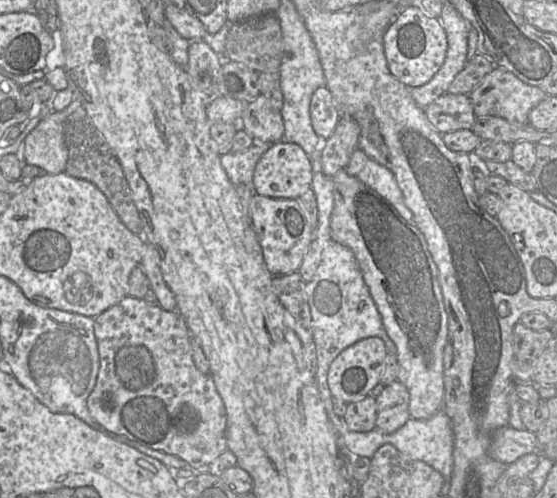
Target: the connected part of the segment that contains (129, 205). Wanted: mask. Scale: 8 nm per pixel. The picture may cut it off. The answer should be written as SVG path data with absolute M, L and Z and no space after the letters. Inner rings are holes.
M82 98L72 100L64 109L64 139L68 147L68 160L65 173L93 183L107 198L125 227L136 235L142 235L142 222L132 199L131 189L122 166L110 148L103 134L95 127L82 103Z

